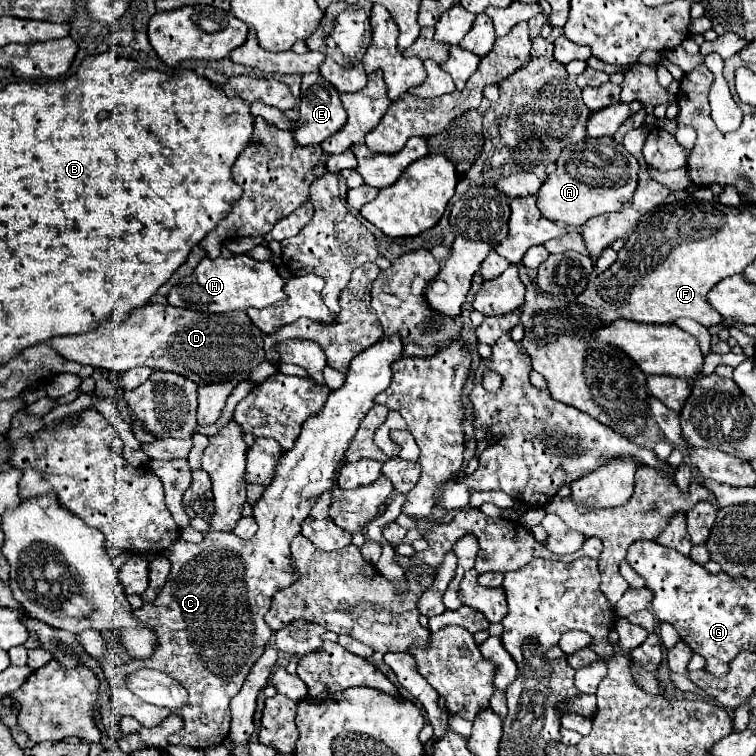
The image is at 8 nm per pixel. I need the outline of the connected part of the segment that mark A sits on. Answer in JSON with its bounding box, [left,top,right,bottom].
[537,137,637,227]

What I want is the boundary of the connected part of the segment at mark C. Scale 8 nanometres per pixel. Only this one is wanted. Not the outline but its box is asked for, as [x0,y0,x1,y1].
[101,333,403,749]

